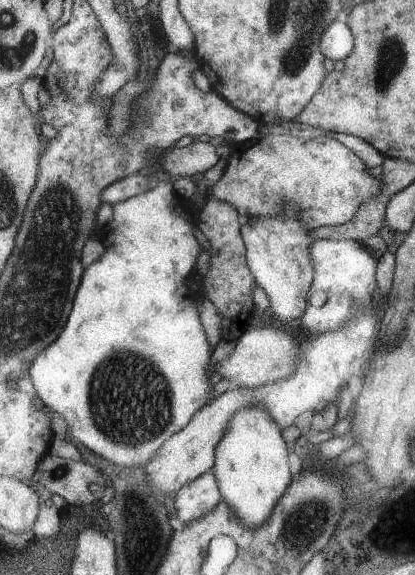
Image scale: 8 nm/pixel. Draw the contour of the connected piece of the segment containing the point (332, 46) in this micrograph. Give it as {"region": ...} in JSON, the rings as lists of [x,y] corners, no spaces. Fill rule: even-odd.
{"region":[[[346,18],[333,22],[321,40],[321,48],[332,61],[347,60],[357,48],[357,38]]]}

